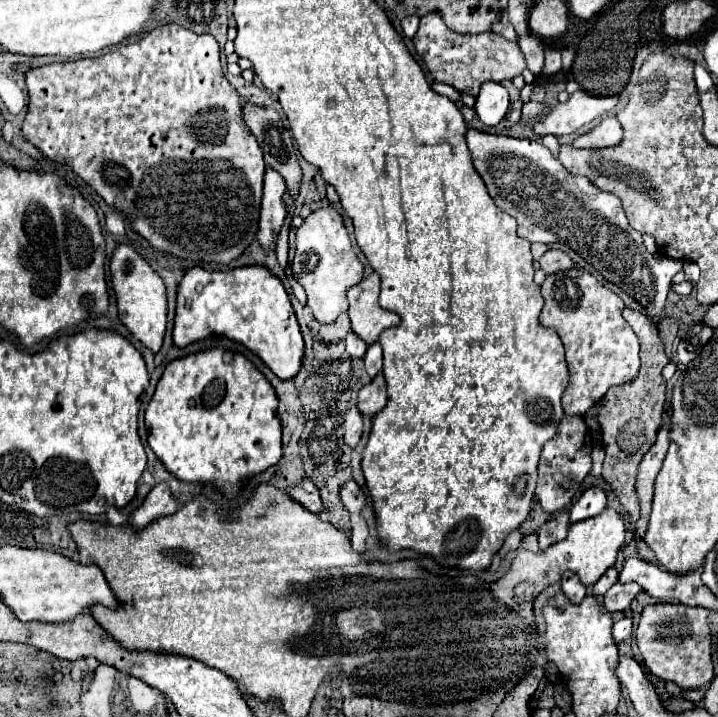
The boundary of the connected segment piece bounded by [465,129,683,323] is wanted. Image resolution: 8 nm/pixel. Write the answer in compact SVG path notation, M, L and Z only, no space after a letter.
M467 129L465 141L489 195L503 213L519 223L519 237L529 239L529 243L565 243L609 283L643 303L653 323L661 321L671 279L683 269L683 263L669 257L655 261L645 249L641 233L629 225L621 201L613 193L603 193L585 177L567 173L551 151L533 139L513 139Z

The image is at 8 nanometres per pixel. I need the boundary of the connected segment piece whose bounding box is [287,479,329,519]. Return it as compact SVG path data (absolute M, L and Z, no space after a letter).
M311 479L303 481L303 483L297 485L297 487L287 489L287 493L289 493L297 503L301 503L305 509L309 509L311 513L317 513L317 515L323 517L323 519L329 517L329 511L327 511L325 503L323 503L323 499L321 499L321 495L319 495L319 489L313 485Z

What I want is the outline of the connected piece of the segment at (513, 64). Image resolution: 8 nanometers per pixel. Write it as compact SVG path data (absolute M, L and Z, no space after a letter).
M429 13L421 17L421 25L417 35L413 37L415 51L423 59L431 81L447 83L461 93L469 93L477 97L479 87L485 81L505 81L521 75L525 71L525 59L519 45L503 39L495 33L479 33L479 35L461 35L443 23L437 13Z

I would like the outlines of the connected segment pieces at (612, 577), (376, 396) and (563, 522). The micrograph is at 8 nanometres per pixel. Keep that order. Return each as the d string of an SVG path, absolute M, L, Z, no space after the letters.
M615 567L607 569L607 571L605 571L605 575L603 575L595 585L593 585L593 589L591 589L591 591L593 591L593 595L595 595L595 597L601 597L601 595L603 595L603 593L613 585L613 583L617 583L617 569L615 569Z
M377 373L377 377L359 391L357 409L365 417L375 417L387 405L387 399L389 397L387 397L387 385L383 373Z
M567 511L559 513L557 517L553 517L549 521L545 521L541 525L541 529L537 531L537 535L539 535L539 549L543 551L549 545L565 539L567 537L567 529L569 529L569 513Z

